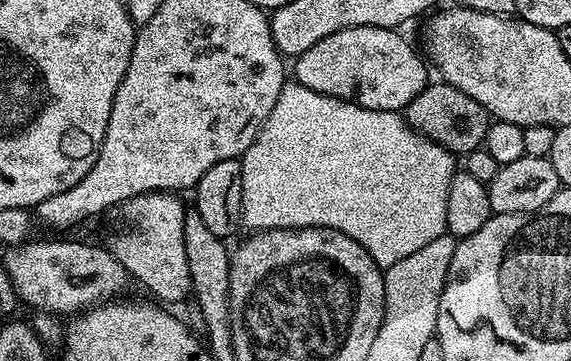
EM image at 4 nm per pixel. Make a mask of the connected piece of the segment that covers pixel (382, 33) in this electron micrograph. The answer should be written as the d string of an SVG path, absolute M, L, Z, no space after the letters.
M368 26L333 32L333 36L317 40L313 48L294 59L294 81L305 88L313 88L313 92L355 102L361 108L406 111L409 103L429 85L429 66L399 34L402 33L398 29Z

